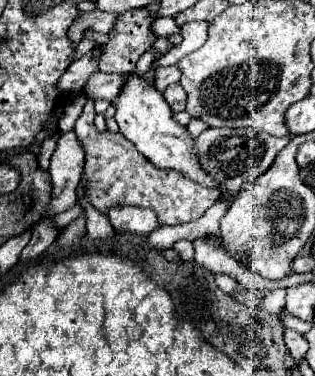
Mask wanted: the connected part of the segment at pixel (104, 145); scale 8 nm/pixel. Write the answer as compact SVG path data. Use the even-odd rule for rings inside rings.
M88 100L76 120L74 132L78 134L86 154L84 186L96 210L106 214L110 206L140 206L154 210L160 224L182 224L200 218L212 204L218 202L218 190L208 190L174 170L158 170L146 162L146 158L138 154L136 146L126 142L126 138L118 132L98 132L94 126L94 116L94 102Z

